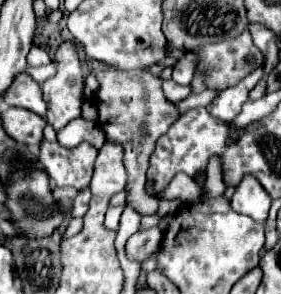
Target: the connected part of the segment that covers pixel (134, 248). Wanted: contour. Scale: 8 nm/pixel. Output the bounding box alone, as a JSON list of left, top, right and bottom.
[125,228,163,262]

